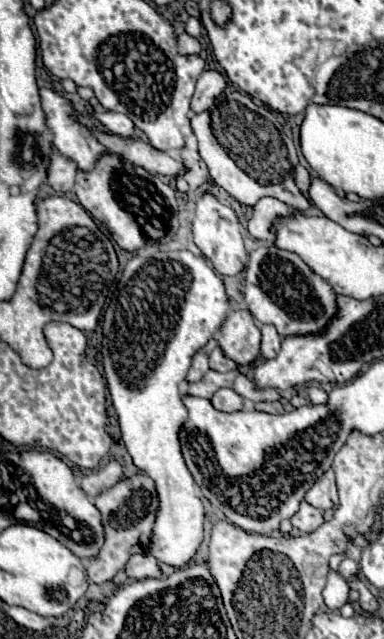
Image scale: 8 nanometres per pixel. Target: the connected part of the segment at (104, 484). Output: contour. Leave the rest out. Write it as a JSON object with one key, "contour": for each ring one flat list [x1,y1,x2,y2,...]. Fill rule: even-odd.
{"contour":[[110,460,106,466,102,466,94,472,88,472,82,478,82,490,88,496,98,496,102,490,112,488,120,480,122,480,122,466,116,460]]}

